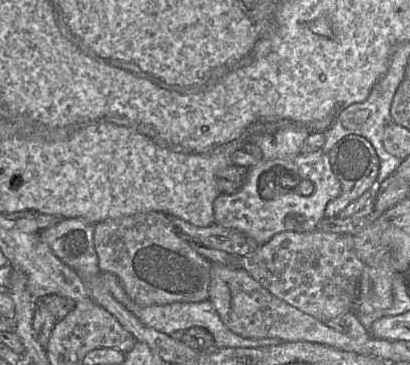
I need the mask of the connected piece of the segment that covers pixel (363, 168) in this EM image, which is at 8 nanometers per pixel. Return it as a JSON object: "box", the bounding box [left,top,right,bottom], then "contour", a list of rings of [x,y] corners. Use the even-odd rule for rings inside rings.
{"box":[324,134,380,218],"contour":[[[350,134],[339,140],[328,153],[332,170],[341,184],[340,194],[330,201],[324,211],[326,218],[337,217],[353,200],[376,186],[380,160],[372,144],[363,136]]]}

